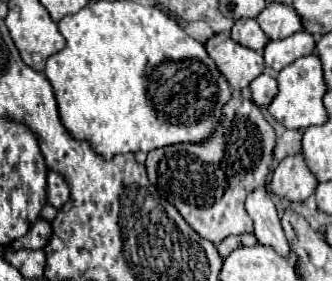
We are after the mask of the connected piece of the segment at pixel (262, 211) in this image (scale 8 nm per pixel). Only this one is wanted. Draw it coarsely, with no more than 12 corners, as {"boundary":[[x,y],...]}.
{"boundary":[[265,187],[251,193],[245,209],[261,245],[289,257],[289,241]]}

